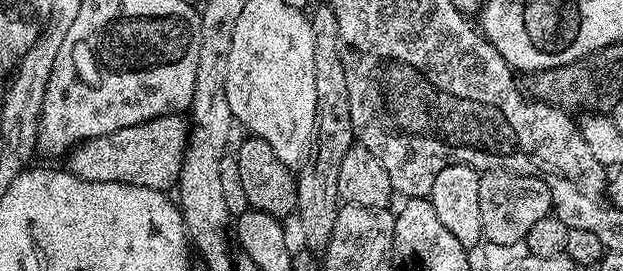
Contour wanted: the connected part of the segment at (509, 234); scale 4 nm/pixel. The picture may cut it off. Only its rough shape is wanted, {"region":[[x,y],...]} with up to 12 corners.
{"region":[[487,169],[479,179],[482,238],[519,243],[550,216],[538,177]]}

